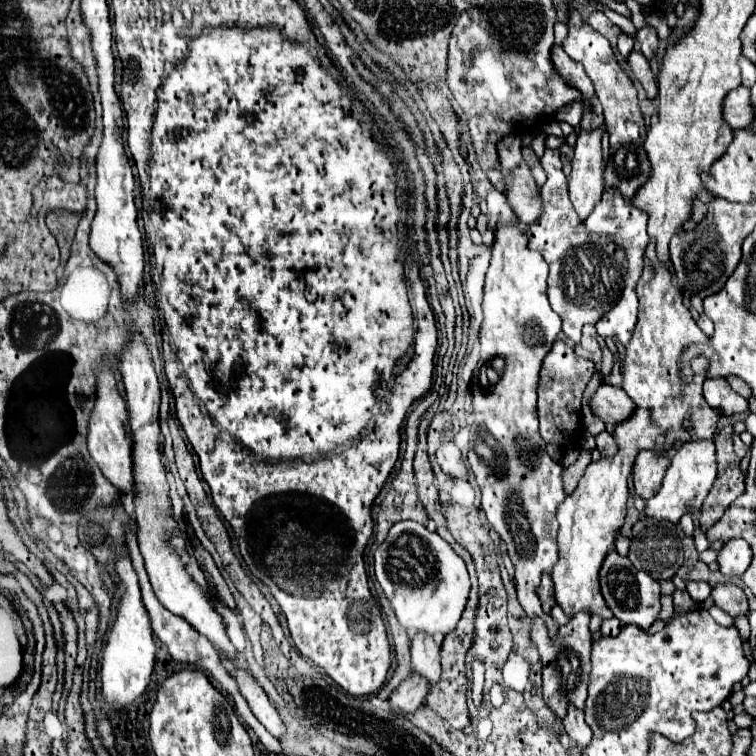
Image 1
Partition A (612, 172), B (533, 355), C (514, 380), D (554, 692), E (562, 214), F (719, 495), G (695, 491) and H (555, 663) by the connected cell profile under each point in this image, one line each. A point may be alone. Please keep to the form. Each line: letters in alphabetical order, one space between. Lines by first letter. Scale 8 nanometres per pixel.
A
B C
D H
E
F
G

